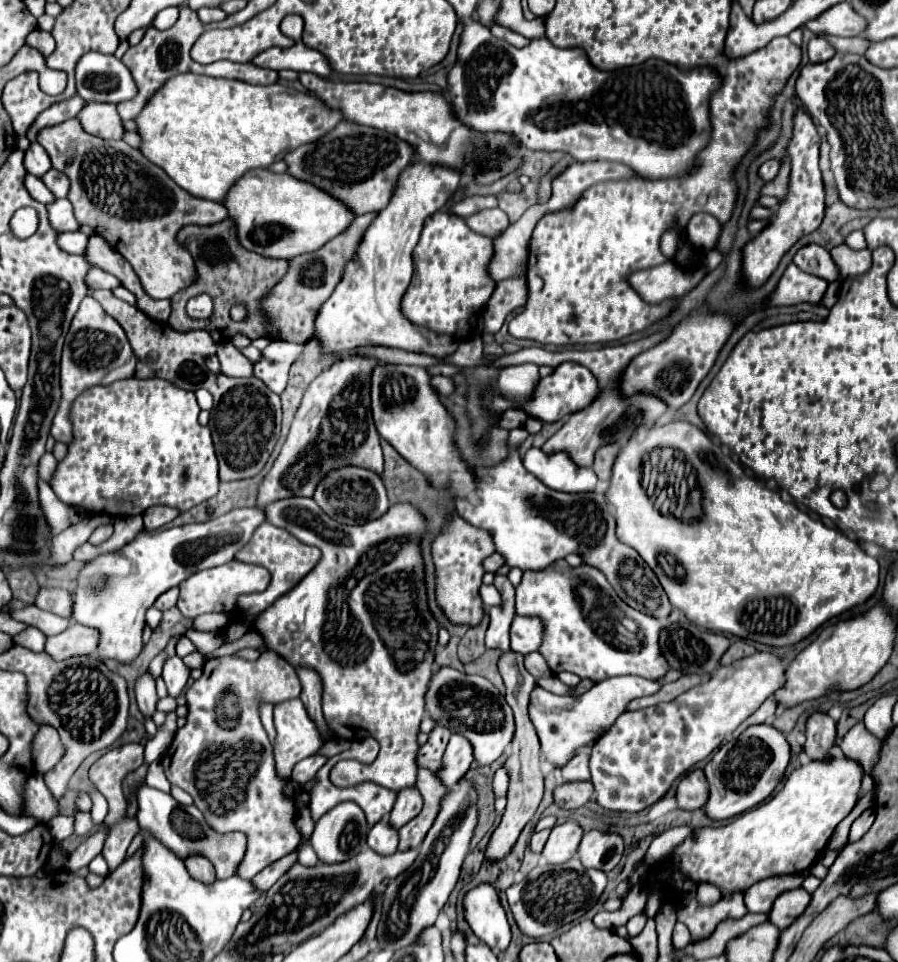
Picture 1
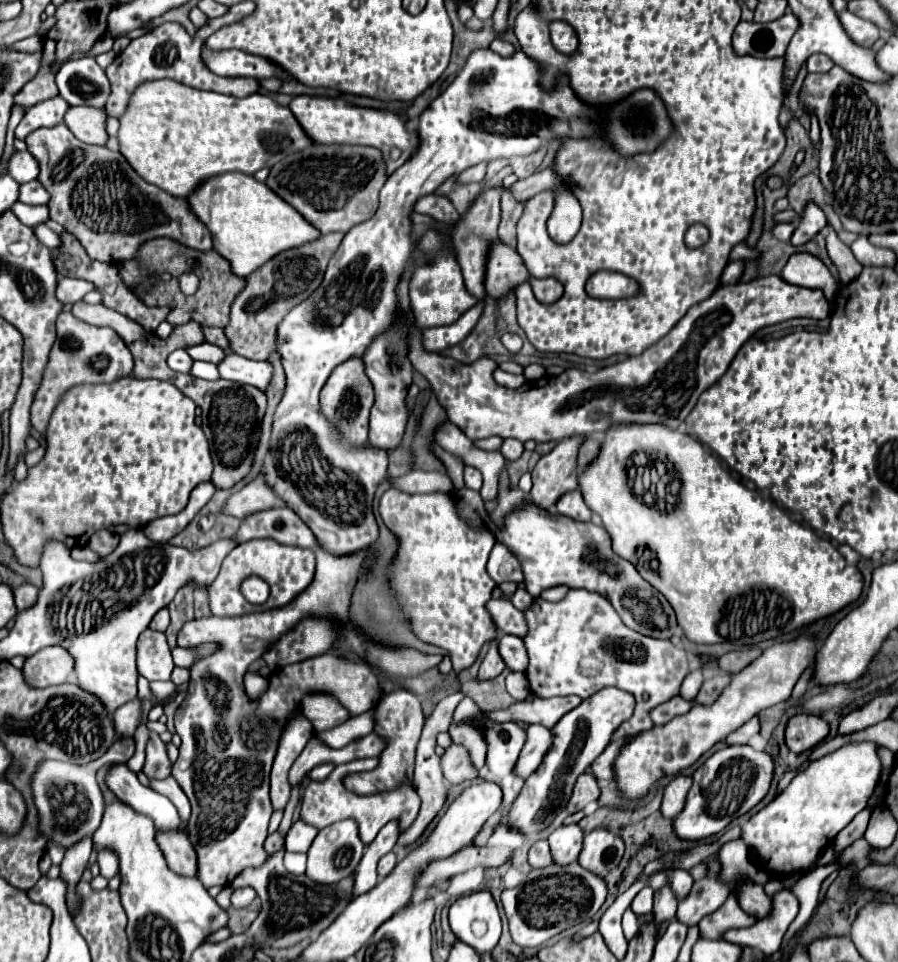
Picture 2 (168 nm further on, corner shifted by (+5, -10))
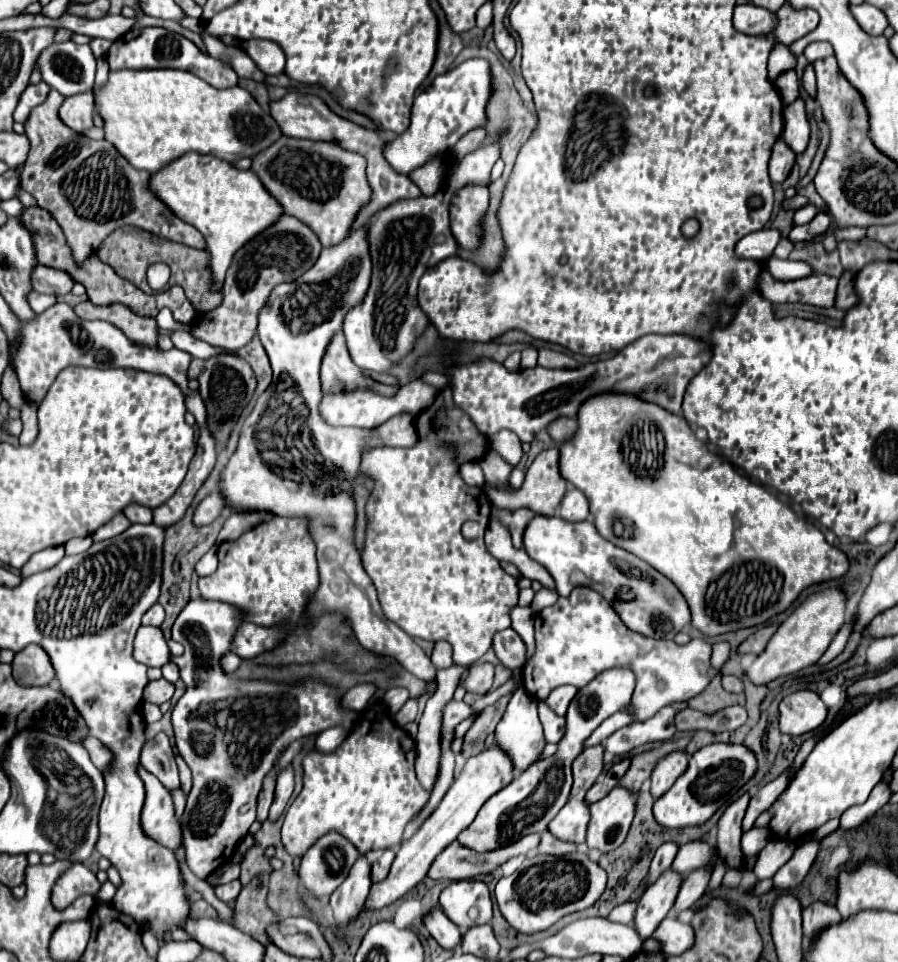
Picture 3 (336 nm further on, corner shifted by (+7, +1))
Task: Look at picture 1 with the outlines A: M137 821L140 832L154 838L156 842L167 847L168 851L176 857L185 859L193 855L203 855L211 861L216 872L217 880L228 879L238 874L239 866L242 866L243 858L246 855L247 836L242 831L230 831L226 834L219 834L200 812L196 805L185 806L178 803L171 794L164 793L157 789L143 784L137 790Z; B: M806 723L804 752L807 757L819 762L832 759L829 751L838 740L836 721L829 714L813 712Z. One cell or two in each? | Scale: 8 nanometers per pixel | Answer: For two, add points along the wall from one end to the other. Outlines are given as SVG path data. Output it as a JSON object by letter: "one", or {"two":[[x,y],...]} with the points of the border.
{"A":"one","B":"one"}

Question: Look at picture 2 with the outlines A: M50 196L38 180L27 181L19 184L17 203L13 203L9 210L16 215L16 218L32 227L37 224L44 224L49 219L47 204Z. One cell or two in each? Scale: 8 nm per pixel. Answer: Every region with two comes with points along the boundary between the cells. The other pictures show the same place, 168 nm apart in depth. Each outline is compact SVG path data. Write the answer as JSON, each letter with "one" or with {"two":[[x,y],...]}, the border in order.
{"A":{"two":[[17,202],[32,205],[46,206]]}}

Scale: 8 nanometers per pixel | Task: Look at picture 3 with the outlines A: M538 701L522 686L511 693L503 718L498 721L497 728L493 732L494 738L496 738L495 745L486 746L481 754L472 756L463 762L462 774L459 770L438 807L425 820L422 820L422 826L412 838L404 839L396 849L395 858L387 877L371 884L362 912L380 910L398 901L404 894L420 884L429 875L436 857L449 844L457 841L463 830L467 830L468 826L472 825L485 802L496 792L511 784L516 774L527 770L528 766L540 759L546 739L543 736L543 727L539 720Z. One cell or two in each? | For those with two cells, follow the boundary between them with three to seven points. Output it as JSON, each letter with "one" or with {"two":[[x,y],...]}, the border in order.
{"A":{"two":[[494,745],[507,756],[516,773]]}}

